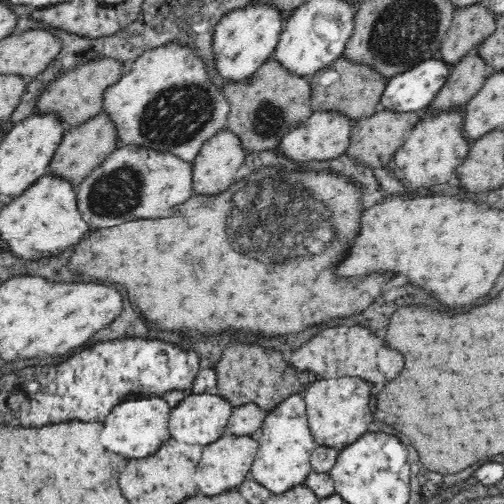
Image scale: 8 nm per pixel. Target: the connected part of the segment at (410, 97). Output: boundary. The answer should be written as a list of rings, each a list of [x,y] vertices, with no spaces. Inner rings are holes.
[[[430,58],[412,70],[388,79],[380,107],[398,113],[426,110],[446,84],[452,66],[442,58]]]

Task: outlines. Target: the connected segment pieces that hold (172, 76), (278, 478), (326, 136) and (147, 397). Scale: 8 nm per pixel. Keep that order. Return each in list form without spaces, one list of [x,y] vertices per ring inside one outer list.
[[[168,42],[154,50],[144,52],[103,96],[103,110],[112,117],[117,135],[123,144],[135,145],[158,152],[171,152],[192,163],[204,142],[224,129],[231,112],[231,105],[216,80],[210,78],[207,64],[188,44]]]
[[[300,394],[284,398],[276,408],[267,412],[257,432],[252,435],[258,441],[258,450],[251,464],[250,476],[274,496],[278,496],[296,485],[304,484],[306,476],[312,472],[310,456],[317,442],[309,429],[304,400]]]
[[[336,110],[314,111],[310,118],[289,131],[280,141],[278,149],[296,162],[330,160],[344,154],[350,146],[353,121]]]
[[[128,394],[110,410],[104,420],[102,446],[110,452],[116,452],[124,458],[146,458],[154,454],[164,440],[171,437],[169,431],[169,414],[171,406],[168,401],[157,394]]]

